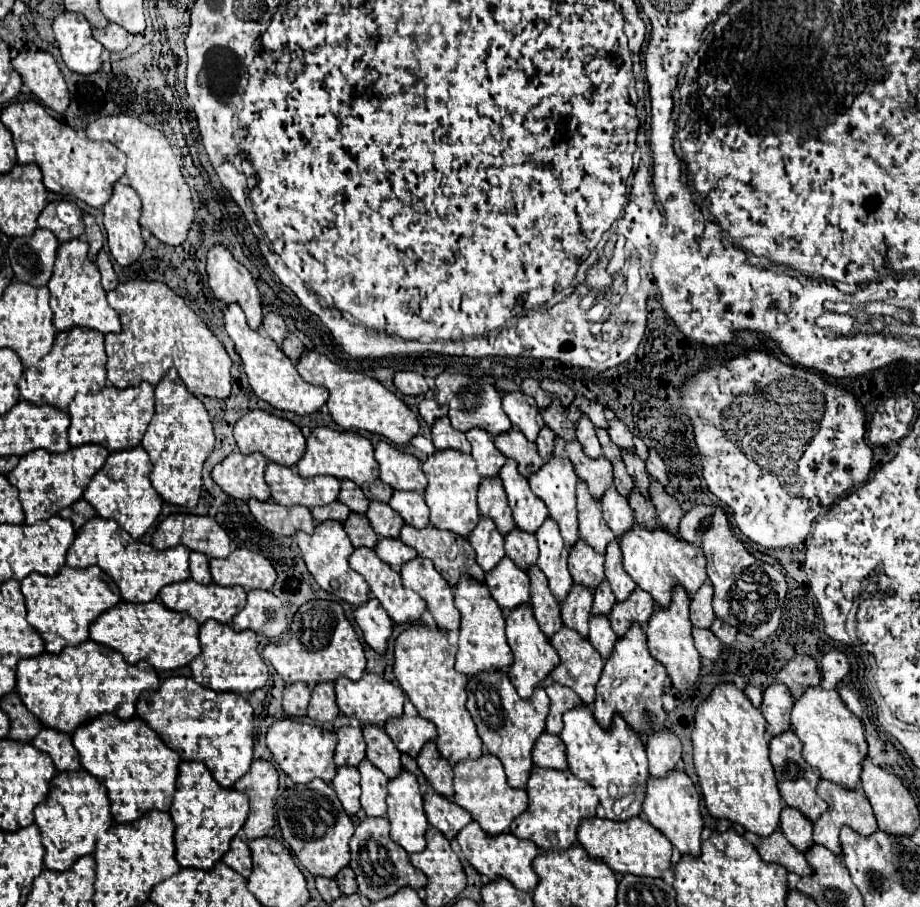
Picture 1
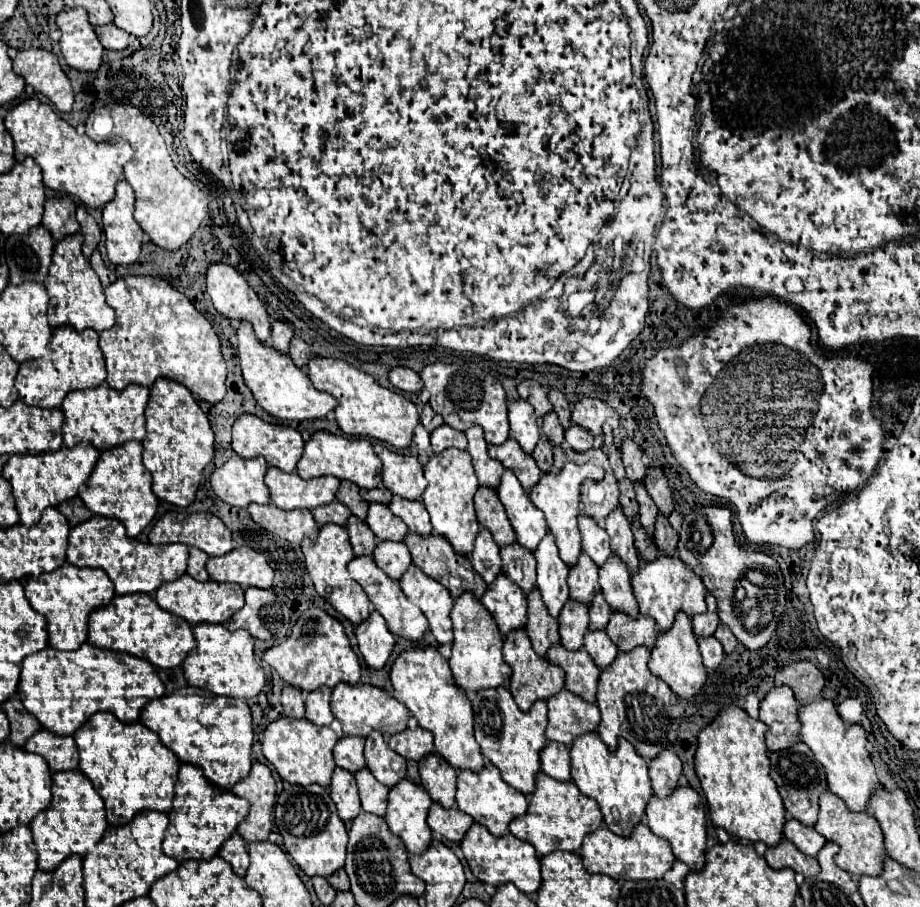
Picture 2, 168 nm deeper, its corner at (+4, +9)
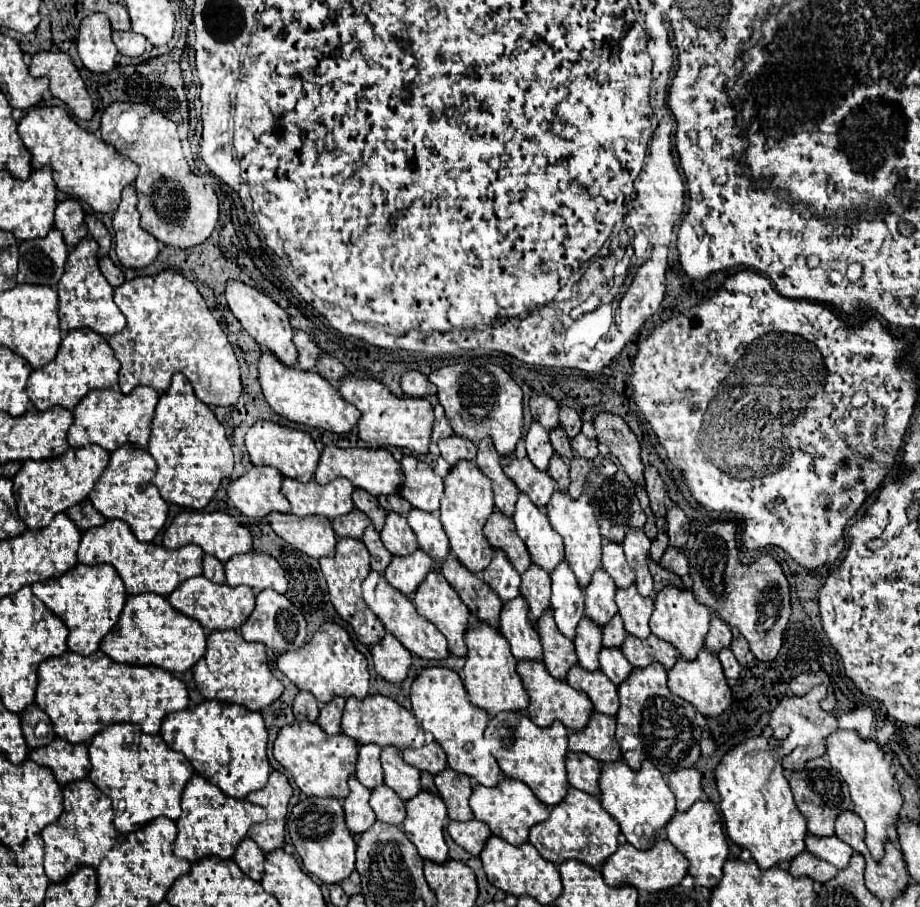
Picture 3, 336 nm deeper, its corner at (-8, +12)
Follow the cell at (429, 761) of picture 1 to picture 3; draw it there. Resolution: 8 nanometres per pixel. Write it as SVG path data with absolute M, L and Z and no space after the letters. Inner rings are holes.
M446 769L434 777L434 783L448 807L448 819L452 821L470 821L474 819L468 799L472 795L474 783L470 777L460 775L458 771Z

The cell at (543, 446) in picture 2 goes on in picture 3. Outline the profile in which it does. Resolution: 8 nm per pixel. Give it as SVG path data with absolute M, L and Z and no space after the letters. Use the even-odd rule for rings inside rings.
M558 455L552 457L550 467L548 467L548 475L558 483L558 489L560 489L560 491L566 491L566 489L568 489L568 485L570 485L568 465L566 465Z

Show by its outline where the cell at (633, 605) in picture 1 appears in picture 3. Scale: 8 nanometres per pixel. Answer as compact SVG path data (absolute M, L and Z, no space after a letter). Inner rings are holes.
M628 635L624 641L624 647L620 651L638 669L648 667L658 661L664 665L666 671L670 671L680 657L670 643L656 639L654 635L650 635L648 639L634 639L632 635Z

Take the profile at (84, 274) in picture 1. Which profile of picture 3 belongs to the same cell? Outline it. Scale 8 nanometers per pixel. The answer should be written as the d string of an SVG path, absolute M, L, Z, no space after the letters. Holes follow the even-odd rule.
M90 237L82 239L70 253L66 261L66 271L58 283L58 297L60 297L60 329L92 329L102 337L110 337L126 327L126 317L114 305L112 293L114 289L108 285L106 277L98 269L98 243Z

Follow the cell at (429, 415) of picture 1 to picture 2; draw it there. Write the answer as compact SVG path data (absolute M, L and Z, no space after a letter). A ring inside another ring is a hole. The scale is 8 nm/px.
M428 404L424 406L424 410L422 410L422 418L420 418L420 422L424 424L424 428L428 430L428 432L432 432L434 428L438 428L444 420L440 418L440 414L436 414Z

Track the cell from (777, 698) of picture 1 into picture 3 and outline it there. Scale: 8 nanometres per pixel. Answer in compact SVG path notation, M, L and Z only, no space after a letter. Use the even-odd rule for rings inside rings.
M812 687L806 695L802 697L796 697L796 695L786 695L778 705L776 709L772 711L770 715L770 729L772 729L772 737L778 739L778 741L786 741L786 739L792 739L792 741L798 741L796 747L784 757L784 769L786 771L800 771L800 767L804 767L804 763L808 759L814 759L814 757L822 757L826 751L824 751L824 743L826 743L826 737L836 733L838 729L838 721L832 713L826 713L822 711L820 707L820 701L826 697L826 687Z

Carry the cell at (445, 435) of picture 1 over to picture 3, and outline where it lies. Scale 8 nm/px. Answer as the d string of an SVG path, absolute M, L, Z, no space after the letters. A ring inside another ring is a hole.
M452 435L448 439L440 439L438 449L450 467L454 467L462 459L466 459L466 461L476 459L476 445L468 439L458 437L458 435Z

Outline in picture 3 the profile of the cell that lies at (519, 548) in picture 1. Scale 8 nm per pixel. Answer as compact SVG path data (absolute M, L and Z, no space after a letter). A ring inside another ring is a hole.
M530 565L530 569L522 575L520 595L528 603L528 619L536 625L540 615L550 607L550 575L540 567Z

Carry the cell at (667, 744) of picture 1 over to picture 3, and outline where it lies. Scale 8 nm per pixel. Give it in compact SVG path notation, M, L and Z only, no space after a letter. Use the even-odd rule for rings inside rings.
M682 769L674 771L668 777L670 791L676 795L676 809L688 811L692 803L702 799L702 775L696 769Z

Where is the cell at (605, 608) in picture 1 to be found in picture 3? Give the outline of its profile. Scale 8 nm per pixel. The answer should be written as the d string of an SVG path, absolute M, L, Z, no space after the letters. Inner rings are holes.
M614 615L614 619L602 629L602 633L604 633L604 647L608 647L608 649L622 647L626 633L624 633L624 625L620 621L620 615Z

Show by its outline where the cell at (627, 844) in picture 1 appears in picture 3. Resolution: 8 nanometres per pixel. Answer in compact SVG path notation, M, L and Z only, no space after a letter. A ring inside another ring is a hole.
M660 839L652 849L640 851L632 845L620 845L612 857L602 867L602 877L610 887L632 885L642 891L662 891L674 885L680 885L682 879L688 875L688 859L666 839Z

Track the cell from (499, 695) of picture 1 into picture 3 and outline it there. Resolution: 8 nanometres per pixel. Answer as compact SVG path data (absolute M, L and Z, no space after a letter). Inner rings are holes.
M500 713L488 721L486 741L490 743L492 755L508 779L526 783L546 807L554 807L560 799L564 799L570 787L564 765L568 753L568 731L560 725L560 721L552 723L552 727L540 729L528 719L526 713Z

